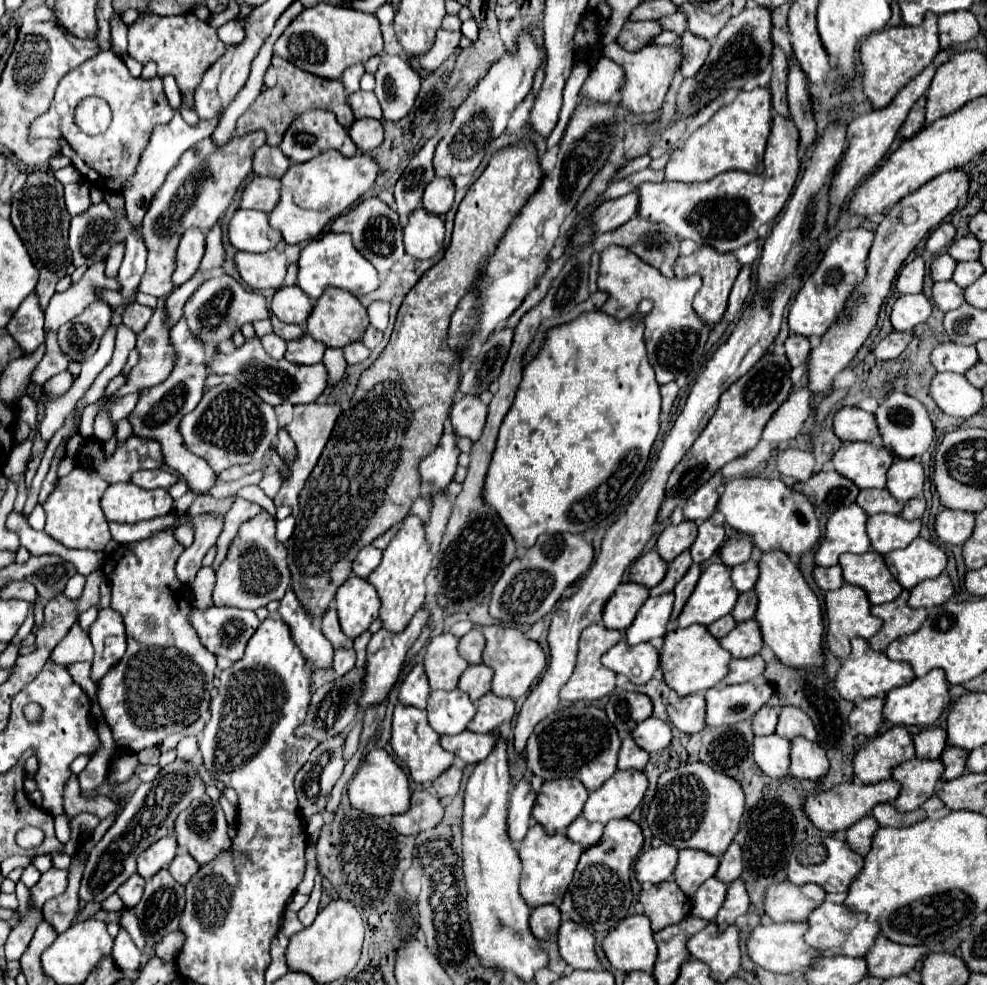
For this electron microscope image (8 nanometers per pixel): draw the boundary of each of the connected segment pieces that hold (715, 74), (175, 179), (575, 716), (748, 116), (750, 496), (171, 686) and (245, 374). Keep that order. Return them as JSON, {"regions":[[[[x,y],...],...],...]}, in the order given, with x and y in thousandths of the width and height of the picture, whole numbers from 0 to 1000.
{"regions":[[[[772,6],[754,8],[750,14],[742,16],[738,24],[729,30],[725,41],[721,43],[721,51],[717,55],[713,69],[703,79],[695,79],[691,83],[685,99],[689,114],[701,120],[711,108],[721,104],[725,97],[734,95],[740,89],[750,89],[754,87],[756,81],[770,75],[782,59],[780,30],[782,30],[782,16],[778,8],[772,8]]],[[[255,134],[251,138],[237,138],[229,146],[221,148],[215,140],[207,140],[195,148],[182,160],[180,169],[170,177],[166,189],[156,199],[144,229],[144,240],[150,252],[150,272],[142,284],[140,296],[154,298],[158,303],[176,294],[172,280],[176,276],[176,256],[182,238],[188,231],[215,231],[229,215],[239,191],[255,175],[255,156],[267,146],[267,134]]],[[[573,717],[543,735],[539,747],[535,749],[533,770],[539,786],[551,792],[586,790],[600,804],[626,782],[626,761],[626,741],[618,735],[612,721],[604,717]]],[[[764,89],[760,93],[750,93],[744,104],[729,110],[713,128],[709,128],[697,142],[687,148],[673,175],[675,183],[681,185],[713,185],[723,181],[734,173],[754,173],[760,177],[770,177],[774,173],[772,156],[780,136],[782,126],[782,104],[778,89]]],[[[746,485],[746,487],[740,487],[734,491],[734,497],[732,497],[732,504],[727,510],[727,518],[734,522],[736,530],[742,536],[746,536],[748,540],[760,542],[764,546],[764,552],[772,560],[790,558],[800,566],[813,566],[815,560],[825,558],[833,546],[831,530],[825,522],[825,512],[813,499],[798,495],[792,487],[780,487],[780,485]]],[[[166,538],[166,540],[160,540],[156,542],[154,546],[150,548],[144,548],[144,550],[136,550],[136,552],[128,552],[124,558],[120,560],[113,560],[107,564],[107,571],[105,571],[105,583],[109,585],[111,589],[111,595],[113,595],[113,617],[118,621],[124,623],[126,627],[126,636],[128,636],[128,644],[130,644],[130,660],[128,664],[124,666],[124,670],[99,692],[99,713],[101,713],[101,719],[105,723],[105,729],[116,745],[116,751],[120,757],[128,757],[136,763],[142,763],[144,759],[150,759],[150,757],[158,757],[162,755],[168,747],[176,745],[176,743],[182,743],[184,739],[193,737],[195,733],[201,731],[203,727],[203,721],[211,721],[211,715],[213,715],[213,701],[217,698],[217,688],[219,688],[219,666],[215,662],[211,662],[205,654],[203,654],[203,648],[199,646],[199,640],[195,638],[193,629],[190,629],[190,623],[195,619],[195,599],[190,595],[190,605],[188,605],[188,595],[180,589],[178,581],[176,581],[176,575],[182,566],[182,562],[186,560],[186,556],[176,548],[174,544],[174,538]]],[[[263,343],[249,345],[245,353],[239,353],[237,357],[229,359],[225,355],[217,357],[217,363],[211,368],[211,376],[219,380],[233,380],[245,390],[251,388],[251,392],[272,410],[280,412],[286,408],[296,408],[296,410],[314,410],[320,408],[320,404],[328,398],[332,392],[332,376],[330,372],[316,370],[316,372],[304,372],[296,370],[292,365],[278,365],[270,359],[270,355],[263,351]]]]}

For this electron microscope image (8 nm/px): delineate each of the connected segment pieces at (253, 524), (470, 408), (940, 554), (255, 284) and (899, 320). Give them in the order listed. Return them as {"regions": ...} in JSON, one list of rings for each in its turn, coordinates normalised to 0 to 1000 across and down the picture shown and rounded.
{"regions":[[[[265,518],[251,530],[247,530],[233,550],[231,564],[219,579],[217,613],[261,619],[276,609],[284,609],[294,595],[294,579],[290,573],[290,556],[278,546],[280,528]]],[[[470,402],[460,408],[456,418],[458,437],[464,443],[474,443],[478,447],[484,447],[488,443],[490,430],[492,430],[494,412],[486,406],[486,402]]],[[[928,546],[922,554],[898,562],[896,569],[912,595],[922,599],[940,587],[952,585],[958,577],[960,564],[948,552]]],[[[274,254],[267,258],[253,258],[253,256],[239,256],[237,260],[239,272],[245,284],[257,292],[284,292],[290,280],[290,260],[286,254]]],[[[934,296],[912,301],[902,319],[904,333],[906,335],[924,335],[926,331],[938,327],[942,317],[944,317],[944,307]]]]}

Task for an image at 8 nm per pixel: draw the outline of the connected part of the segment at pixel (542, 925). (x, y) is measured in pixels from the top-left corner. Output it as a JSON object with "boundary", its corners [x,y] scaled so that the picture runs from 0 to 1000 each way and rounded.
{"boundary":[[[551,918],[551,920],[539,924],[537,944],[539,944],[539,948],[541,948],[543,952],[551,954],[551,952],[555,952],[557,948],[563,948],[563,946],[565,946],[567,936],[569,936],[567,924],[565,924],[561,918]]]}

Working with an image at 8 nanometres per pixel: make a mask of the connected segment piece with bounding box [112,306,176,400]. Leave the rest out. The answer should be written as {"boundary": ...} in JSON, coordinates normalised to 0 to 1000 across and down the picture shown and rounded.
{"boundary":[[[160,311],[148,335],[140,339],[138,353],[142,355],[142,368],[130,378],[128,390],[116,400],[113,406],[130,398],[140,398],[144,394],[158,392],[170,384],[176,372],[176,363],[178,363],[170,347],[170,339],[172,335],[166,329],[166,313]]]}

